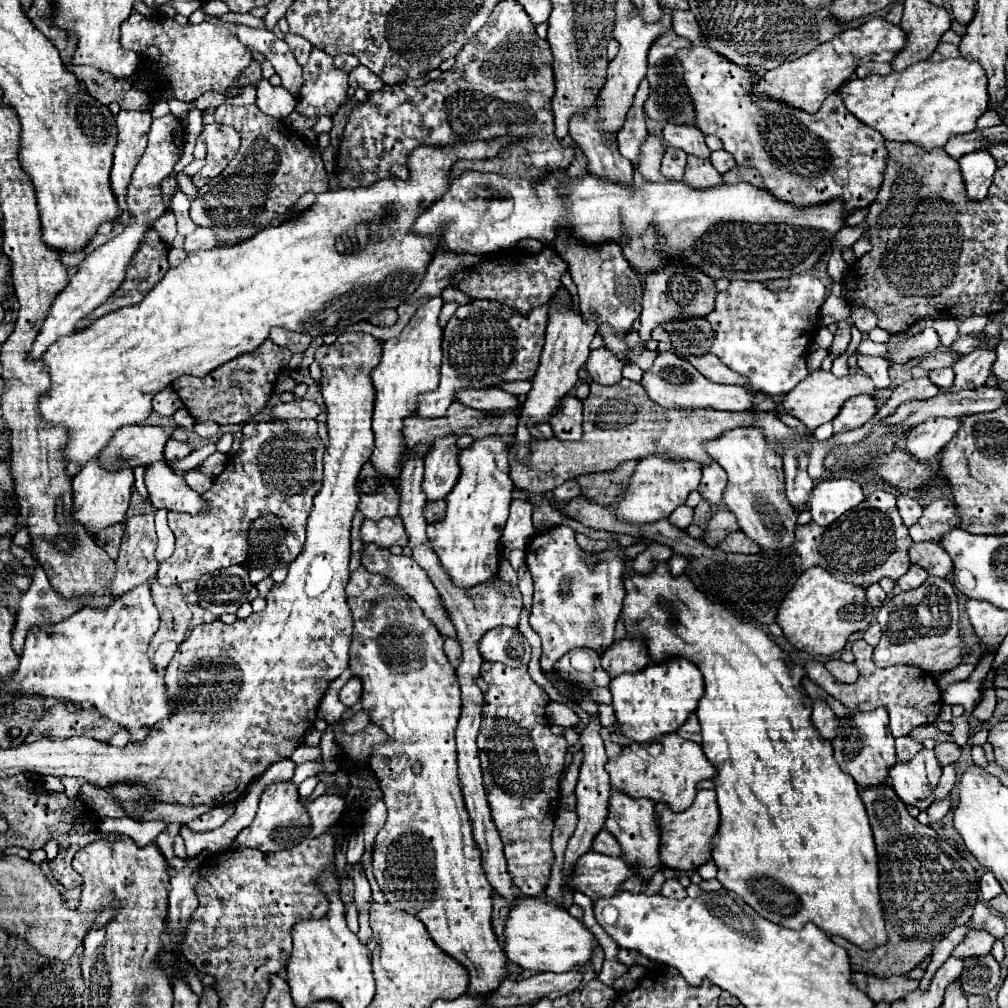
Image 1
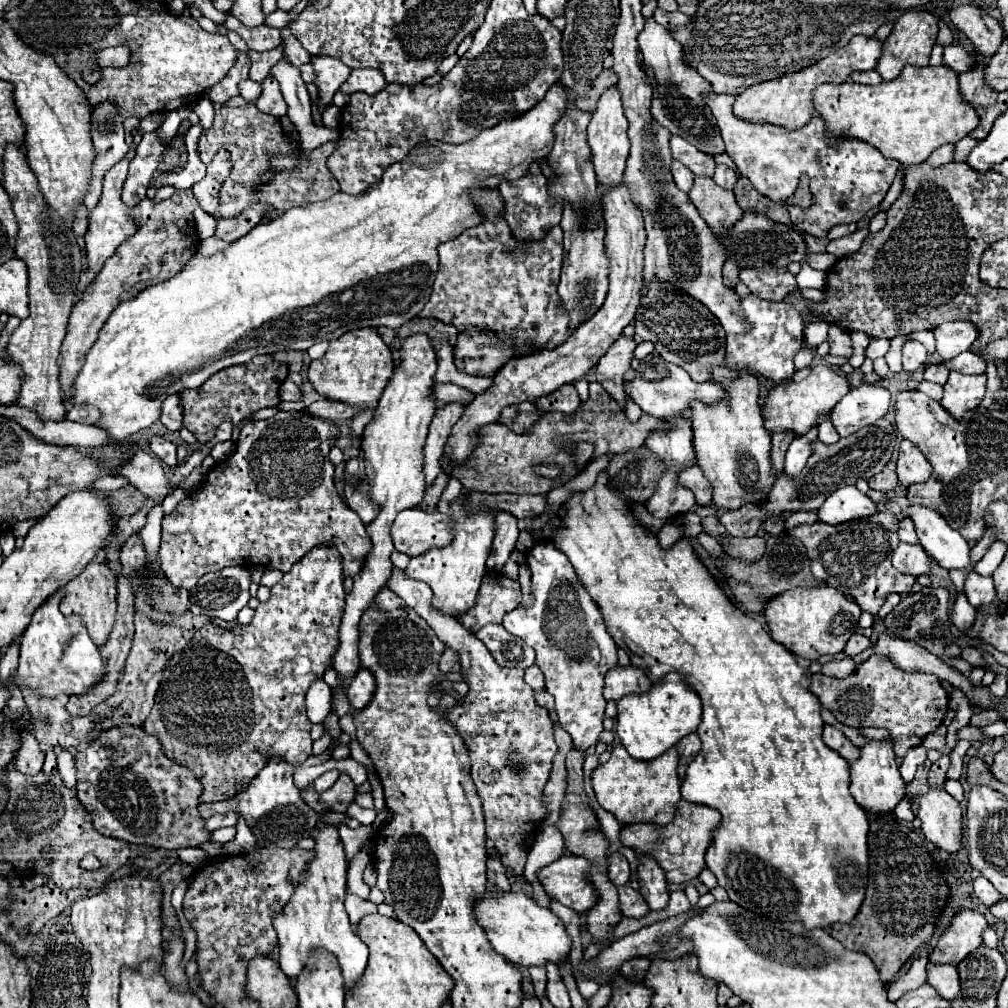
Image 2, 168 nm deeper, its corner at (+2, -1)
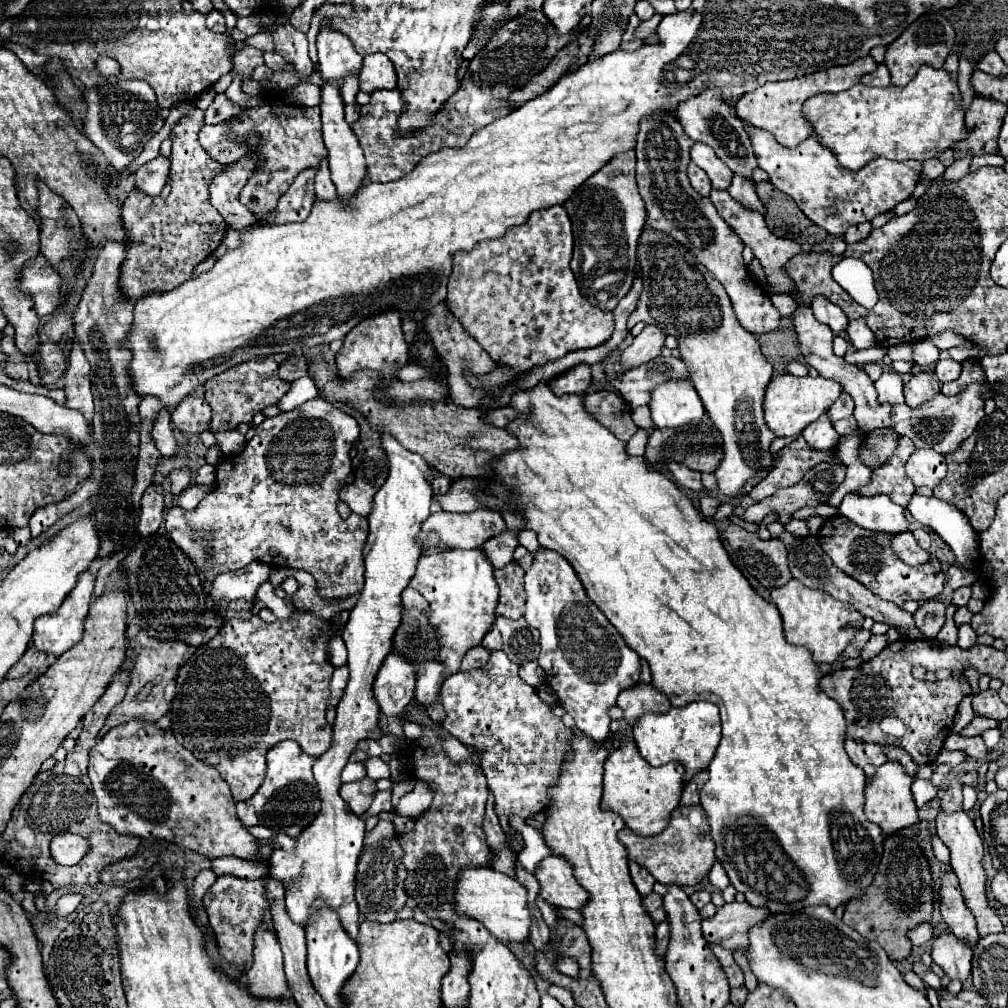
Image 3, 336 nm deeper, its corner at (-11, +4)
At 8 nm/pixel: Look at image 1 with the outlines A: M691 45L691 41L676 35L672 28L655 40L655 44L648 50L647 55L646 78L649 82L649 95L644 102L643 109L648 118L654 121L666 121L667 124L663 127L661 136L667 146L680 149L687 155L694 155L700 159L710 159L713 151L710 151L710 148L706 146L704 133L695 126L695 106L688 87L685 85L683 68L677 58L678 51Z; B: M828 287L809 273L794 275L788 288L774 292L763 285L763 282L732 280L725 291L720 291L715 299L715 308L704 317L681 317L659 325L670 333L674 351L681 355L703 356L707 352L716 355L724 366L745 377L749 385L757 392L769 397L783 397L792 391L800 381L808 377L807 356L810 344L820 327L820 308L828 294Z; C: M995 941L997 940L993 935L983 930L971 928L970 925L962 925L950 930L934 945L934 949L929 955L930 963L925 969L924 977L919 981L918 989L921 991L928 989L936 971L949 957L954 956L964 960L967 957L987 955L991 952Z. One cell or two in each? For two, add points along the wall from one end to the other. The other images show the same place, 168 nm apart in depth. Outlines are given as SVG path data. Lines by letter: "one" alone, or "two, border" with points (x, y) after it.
A: two, border (667, 124), (691, 124), (694, 126)
B: two, border (705, 315), (705, 319), (711, 325), (713, 334), (712, 341), (706, 348), (707, 351)
C: two, border (970, 927), (951, 951), (951, 955)

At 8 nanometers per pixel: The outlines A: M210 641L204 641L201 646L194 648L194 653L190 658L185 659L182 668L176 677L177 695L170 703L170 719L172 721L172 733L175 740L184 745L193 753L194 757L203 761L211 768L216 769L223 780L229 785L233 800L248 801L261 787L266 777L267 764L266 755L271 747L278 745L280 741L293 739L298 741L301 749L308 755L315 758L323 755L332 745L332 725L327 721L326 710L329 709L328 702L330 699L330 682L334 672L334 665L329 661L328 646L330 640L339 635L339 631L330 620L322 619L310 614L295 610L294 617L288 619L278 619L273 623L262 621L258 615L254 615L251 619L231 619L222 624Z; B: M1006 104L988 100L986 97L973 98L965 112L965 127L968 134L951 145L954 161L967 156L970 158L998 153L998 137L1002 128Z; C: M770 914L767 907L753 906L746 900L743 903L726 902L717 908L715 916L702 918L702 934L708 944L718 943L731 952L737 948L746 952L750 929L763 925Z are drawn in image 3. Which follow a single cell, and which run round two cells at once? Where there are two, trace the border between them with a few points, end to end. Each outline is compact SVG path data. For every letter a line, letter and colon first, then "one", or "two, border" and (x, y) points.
A: one
B: one
C: one

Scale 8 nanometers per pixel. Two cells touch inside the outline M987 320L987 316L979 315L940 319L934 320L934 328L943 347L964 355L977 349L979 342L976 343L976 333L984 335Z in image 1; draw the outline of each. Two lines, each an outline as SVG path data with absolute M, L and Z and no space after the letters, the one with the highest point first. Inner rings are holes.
M972 315L965 318L957 318L959 328L958 340L950 346L949 350L964 354L972 353L976 350L979 342L976 343L976 333L984 335L983 329L987 325L987 316Z
M957 318L934 320L934 328L943 347L950 348L958 340Z

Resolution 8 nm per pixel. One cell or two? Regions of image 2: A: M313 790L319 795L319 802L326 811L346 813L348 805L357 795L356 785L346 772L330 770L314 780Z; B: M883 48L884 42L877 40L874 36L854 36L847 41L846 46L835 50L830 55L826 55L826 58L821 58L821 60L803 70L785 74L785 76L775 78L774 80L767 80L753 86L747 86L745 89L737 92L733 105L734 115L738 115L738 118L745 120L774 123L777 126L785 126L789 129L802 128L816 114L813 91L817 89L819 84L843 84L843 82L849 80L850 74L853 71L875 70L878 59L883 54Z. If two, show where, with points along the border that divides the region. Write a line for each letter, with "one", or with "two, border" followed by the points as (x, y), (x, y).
A: two, border (340, 771), (335, 781), (318, 794)
B: one

